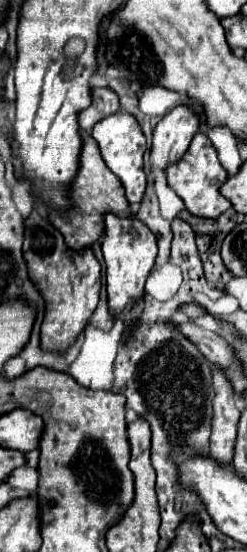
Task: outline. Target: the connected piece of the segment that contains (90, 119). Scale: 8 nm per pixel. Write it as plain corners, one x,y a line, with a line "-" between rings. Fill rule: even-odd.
92,87
92,105
78,113
78,123
86,133
90,133
90,129
98,121
106,119
108,115
116,113
118,109
120,109
118,95
112,89
108,89
108,87

